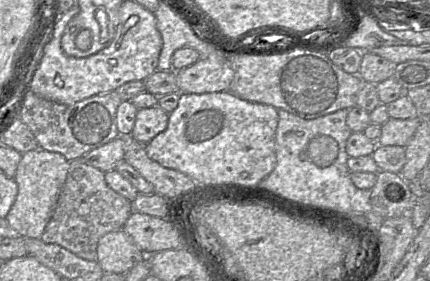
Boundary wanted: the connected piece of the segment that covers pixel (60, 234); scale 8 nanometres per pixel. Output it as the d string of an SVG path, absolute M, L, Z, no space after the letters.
M81 158L69 162L65 184L42 236L41 241L47 244L57 244L80 258L97 261L97 244L105 234L123 229L132 213L132 202L111 189L105 181L105 173L93 166L85 164Z

